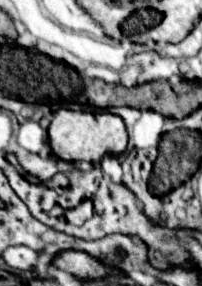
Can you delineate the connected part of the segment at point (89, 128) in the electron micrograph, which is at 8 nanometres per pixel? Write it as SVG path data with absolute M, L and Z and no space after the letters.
M60 108L58 112L54 112L54 118L48 126L48 142L56 158L72 160L72 162L78 160L100 162L104 154L122 154L126 150L128 132L124 120L118 114Z

